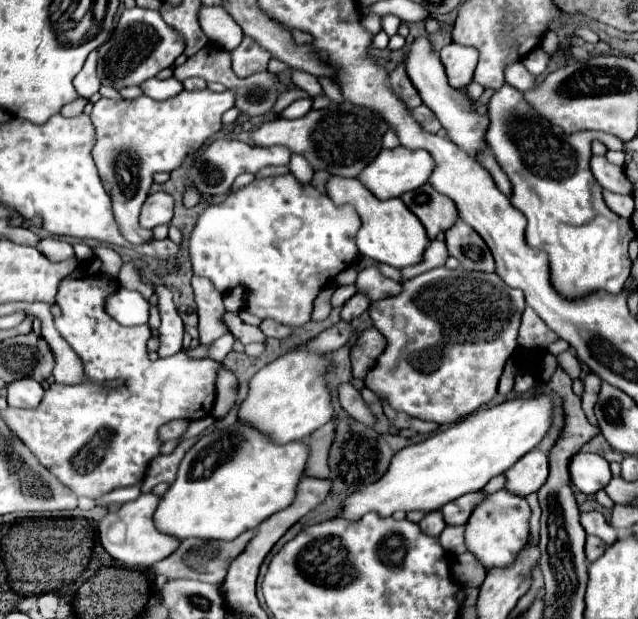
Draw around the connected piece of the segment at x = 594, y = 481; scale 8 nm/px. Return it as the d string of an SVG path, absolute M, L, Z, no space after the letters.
M577 453L569 463L569 477L571 477L571 483L581 493L591 495L609 483L611 471L609 471L609 463L601 455Z

